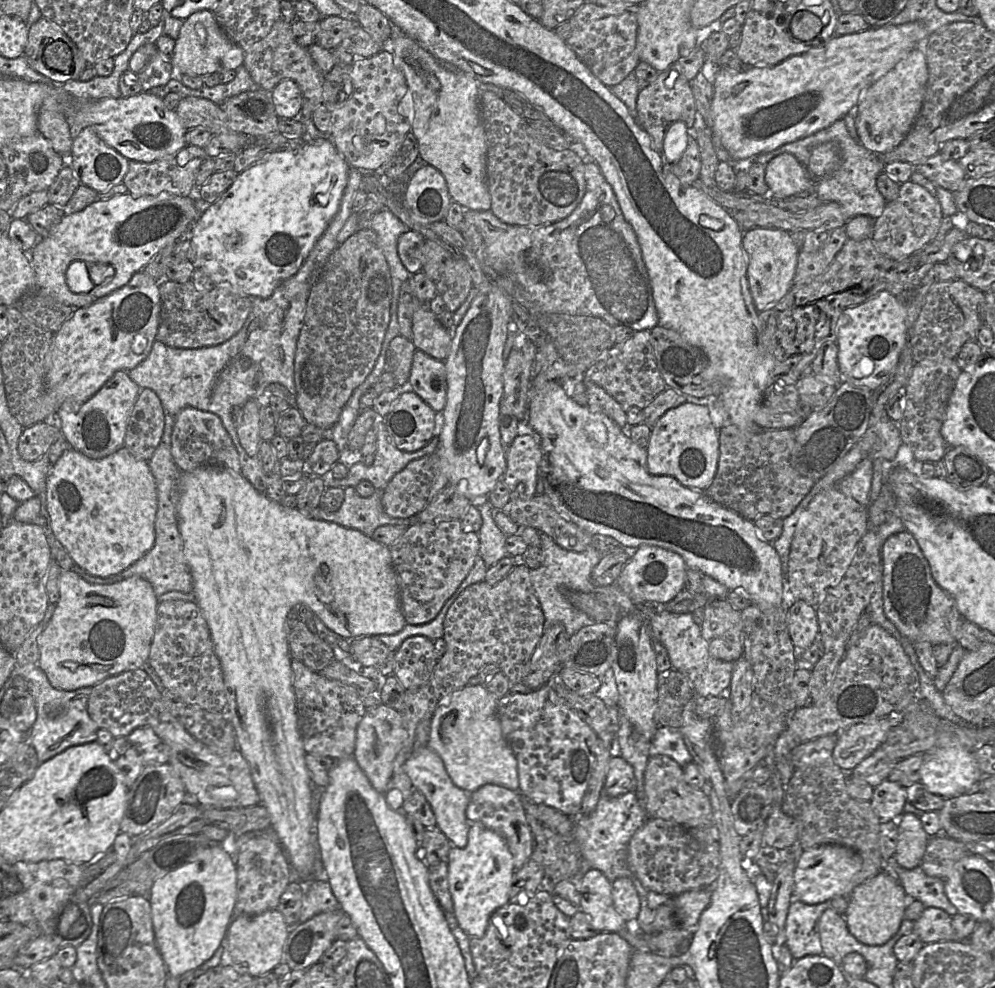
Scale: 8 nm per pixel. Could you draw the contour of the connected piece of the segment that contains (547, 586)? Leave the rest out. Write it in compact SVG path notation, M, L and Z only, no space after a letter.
M539 532L542 549L542 562L539 567L531 570L530 576L535 595L540 603L544 615L544 630L551 624L563 624L568 636L573 635L584 626L592 625L595 621L584 612L575 608L562 594L562 589L570 589L583 593L601 595L601 599L610 606L619 605L625 614L637 612L630 598L616 585L597 586L591 579L593 568L598 564L602 555L595 548L583 552L568 551L554 542L544 532Z

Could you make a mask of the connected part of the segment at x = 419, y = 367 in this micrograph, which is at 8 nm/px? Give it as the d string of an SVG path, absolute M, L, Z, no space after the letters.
M416 349L413 355L409 381L413 391L434 411L446 404L447 374L445 363Z

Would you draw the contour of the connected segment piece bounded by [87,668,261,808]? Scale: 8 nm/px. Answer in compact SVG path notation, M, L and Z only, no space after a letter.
M142 668L110 676L91 688L87 710L98 727L108 730L115 738L127 737L140 726L150 726L168 746L168 762L178 772L186 791L198 798L198 805L245 808L261 803L249 764L240 750L218 754L194 738L167 709L161 692Z

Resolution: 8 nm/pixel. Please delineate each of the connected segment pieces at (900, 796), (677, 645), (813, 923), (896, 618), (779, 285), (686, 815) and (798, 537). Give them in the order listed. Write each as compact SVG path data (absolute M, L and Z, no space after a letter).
M884 780L874 787L870 800L875 813L882 822L901 818L906 802L906 788L890 780Z
M662 611L649 618L650 632L652 638L657 639L668 652L672 668L685 674L693 684L697 697L718 696L723 690L728 690L734 669L734 662L723 661L713 657L709 651L706 641L701 635L700 626L694 623L690 613L676 614Z
M792 900L785 920L784 945L794 960L807 955L822 955L818 920L829 907L830 901L811 905Z
M908 531L890 536L882 545L884 612L901 635L911 643L928 642L957 645L957 632L963 621L954 600L933 580L929 564L917 541Z
M752 228L744 232L742 247L747 258L747 280L754 306L758 312L780 302L793 286L800 249L791 233L775 228Z
M649 756L644 773L644 792L648 818L673 820L686 828L713 826L713 811L708 796L685 780L683 767L669 756Z
M837 487L819 492L802 513L791 542L788 584L793 598L816 608L827 591L843 578L869 528L867 507L844 495Z

